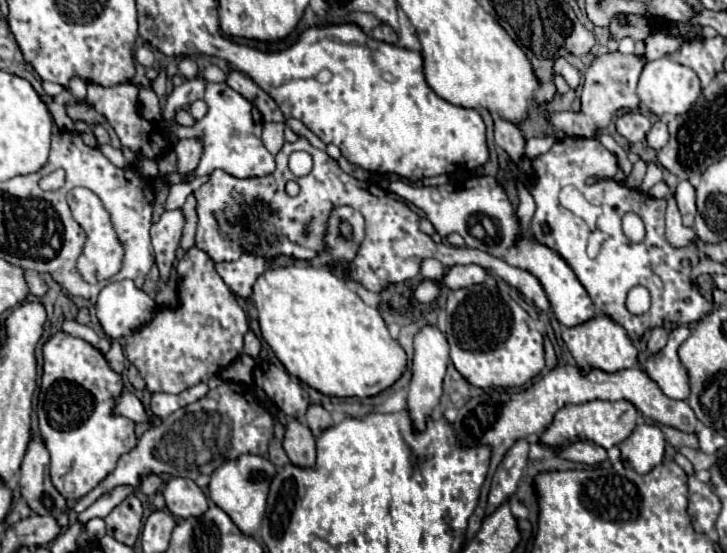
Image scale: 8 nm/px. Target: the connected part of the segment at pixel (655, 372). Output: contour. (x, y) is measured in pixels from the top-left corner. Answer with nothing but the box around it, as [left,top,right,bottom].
[645,327,691,399]

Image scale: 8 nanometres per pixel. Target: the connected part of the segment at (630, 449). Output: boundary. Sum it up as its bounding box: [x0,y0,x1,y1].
[621,423,665,475]

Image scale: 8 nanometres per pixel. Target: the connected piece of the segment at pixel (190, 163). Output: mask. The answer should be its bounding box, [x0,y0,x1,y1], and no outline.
[175,137,203,173]

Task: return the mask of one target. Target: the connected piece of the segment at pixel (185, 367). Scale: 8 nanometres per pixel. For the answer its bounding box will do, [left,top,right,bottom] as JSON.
[123,247,249,393]

